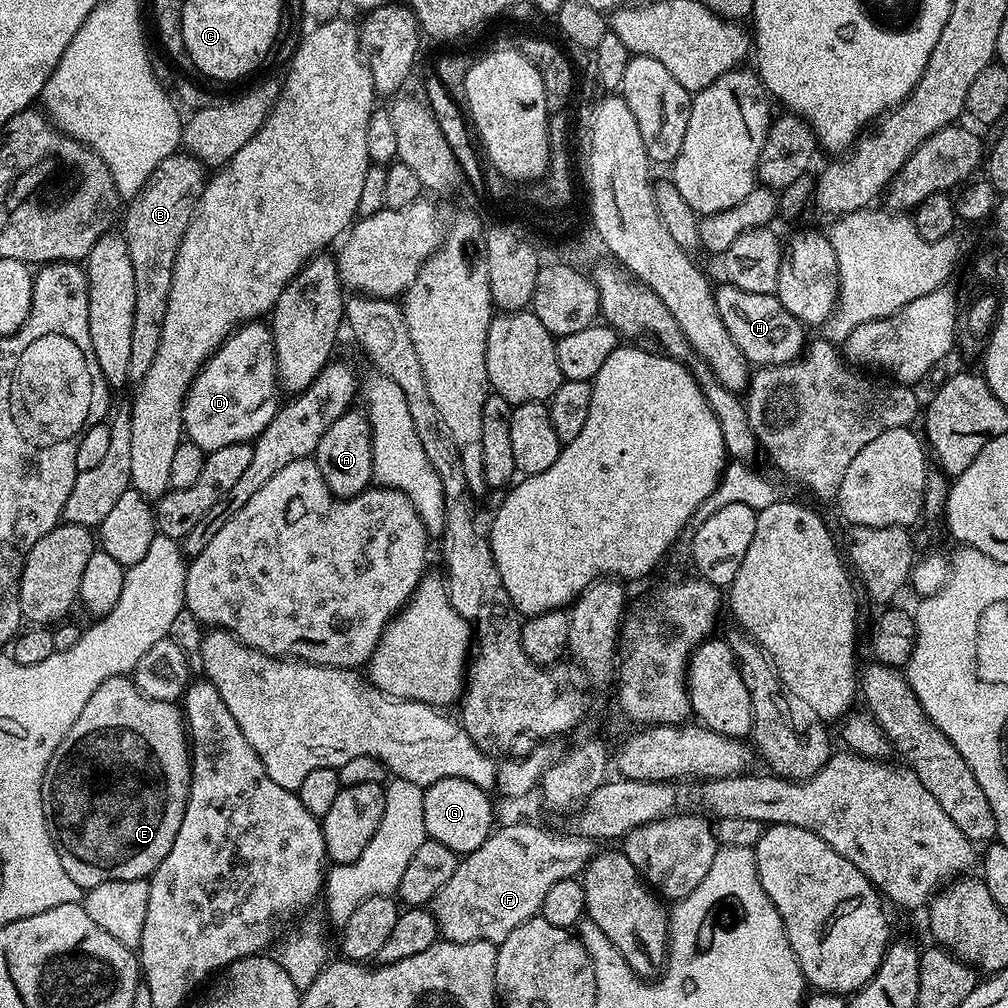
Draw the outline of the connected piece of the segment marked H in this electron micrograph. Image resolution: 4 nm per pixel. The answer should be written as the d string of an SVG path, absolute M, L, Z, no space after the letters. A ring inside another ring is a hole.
M727 282L721 283L721 285L721 288L717 287L714 292L718 315L722 318L722 326L726 326L726 330L730 330L730 338L734 338L734 346L738 346L738 350L742 350L749 365L785 364L798 359L806 347L806 339L804 340L806 328L798 318L794 318L794 314L790 314L790 310L786 310L786 306L782 306L782 302L777 296L773 293L747 293Z

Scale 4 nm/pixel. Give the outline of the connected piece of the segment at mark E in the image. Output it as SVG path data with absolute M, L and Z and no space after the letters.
M112 676L102 682L54 750L42 778L44 816L66 874L81 890L102 882L151 877L178 838L191 781L192 757L181 705L146 698L128 676Z

